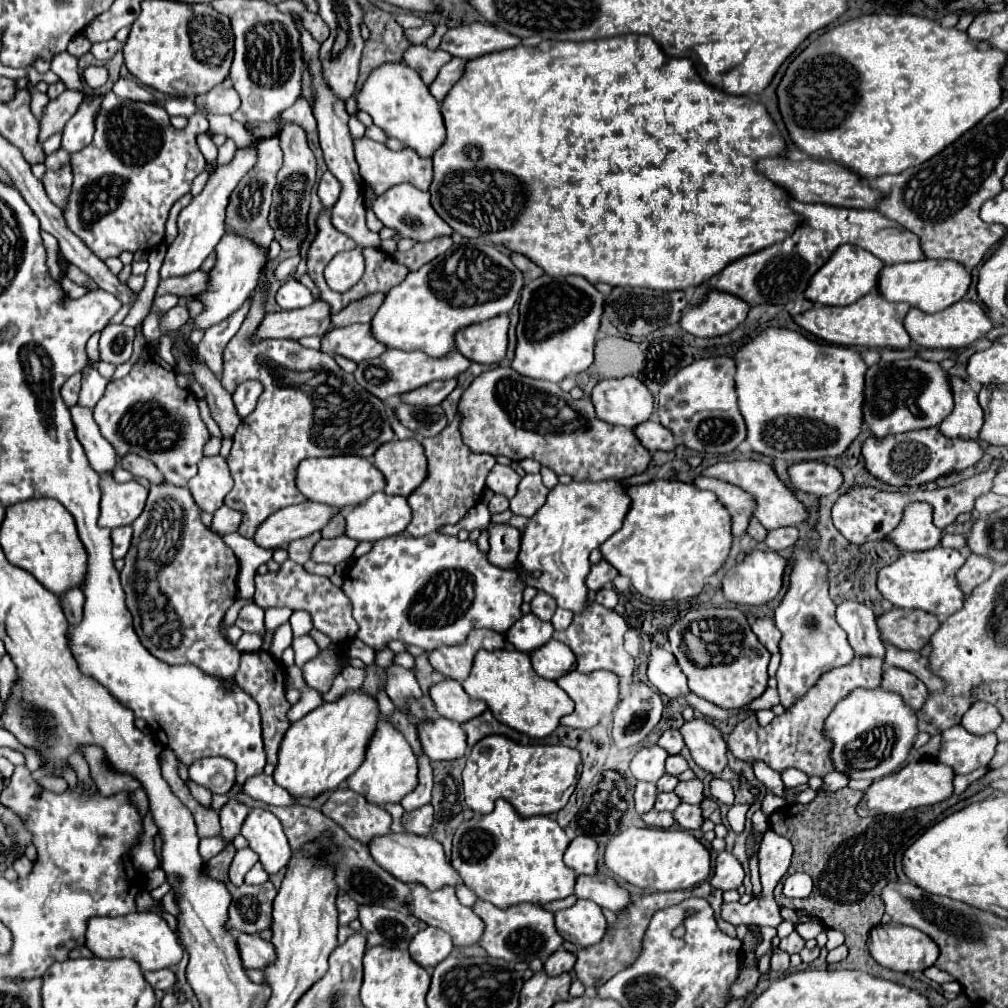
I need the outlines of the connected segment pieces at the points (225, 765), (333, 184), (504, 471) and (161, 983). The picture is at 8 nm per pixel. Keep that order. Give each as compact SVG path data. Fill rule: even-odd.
M203 758L191 764L189 778L213 794L229 794L235 786L235 764L227 758Z
M327 170L319 182L319 198L321 198L321 204L325 208L331 208L337 200L339 200L339 192L341 192L341 184L339 180Z
M495 464L493 470L487 476L487 488L493 490L495 494L503 494L505 498L513 498L519 486L519 474L511 468L511 466L503 466L503 464Z
M167 968L157 970L157 972L145 972L145 980L155 988L155 990L171 990L175 984L175 974Z

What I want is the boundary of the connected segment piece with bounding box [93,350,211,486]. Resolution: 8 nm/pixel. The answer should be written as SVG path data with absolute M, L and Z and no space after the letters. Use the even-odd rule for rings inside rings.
M149 350L141 354L125 378L107 384L103 398L93 410L93 418L119 458L127 452L139 454L151 460L161 470L163 478L175 486L187 486L197 474L203 448L211 438L195 394L189 388L181 388L175 370L155 362Z

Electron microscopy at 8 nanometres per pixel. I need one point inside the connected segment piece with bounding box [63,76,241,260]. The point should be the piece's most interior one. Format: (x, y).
(124, 184)

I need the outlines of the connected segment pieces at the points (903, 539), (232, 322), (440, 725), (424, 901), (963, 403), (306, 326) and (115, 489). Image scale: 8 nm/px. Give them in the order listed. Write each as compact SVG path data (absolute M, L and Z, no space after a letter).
M915 502L905 508L905 516L899 528L895 528L895 532L891 532L887 538L903 552L913 552L935 548L941 542L943 534L945 530L933 524L931 506Z
M248 298L237 312L233 312L233 314L227 316L225 320L217 322L215 326L209 326L209 328L205 330L203 340L197 344L199 356L207 362L209 370L211 370L215 376L221 376L221 368L223 368L221 354L223 354L223 348L225 348L225 344L237 334L237 330L241 328L243 320L247 318L250 304L251 300Z
M437 716L431 722L417 726L417 736L423 752L431 760L455 760L465 756L465 732L461 724Z
M415 886L413 892L411 892L411 904L409 904L409 912L413 916L417 916L419 920L423 920L425 924L429 926L435 926L435 928L441 928L443 932L447 932L451 938L453 938L453 944L455 946L477 946L481 936L483 936L483 920L467 906L463 906L457 896L455 896L455 890L453 888L441 888L441 890L435 890L435 892L429 892L427 888L423 886Z
M951 376L951 390L955 398L955 408L941 422L939 430L947 438L979 440L979 432L983 428L983 410L977 402L977 394L965 380L957 376Z
M315 300L307 308L299 310L279 310L265 312L259 328L251 334L251 342L273 338L291 338L299 340L303 336L323 336L331 328L331 314L327 304Z
M101 474L101 492L99 526L113 530L133 524L139 518L149 490L135 480L119 484L111 478L111 474Z

